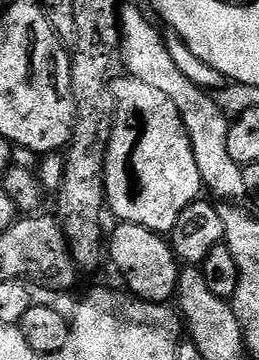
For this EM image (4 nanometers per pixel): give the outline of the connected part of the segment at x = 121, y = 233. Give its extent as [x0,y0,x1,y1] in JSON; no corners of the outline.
[109,224,181,301]

